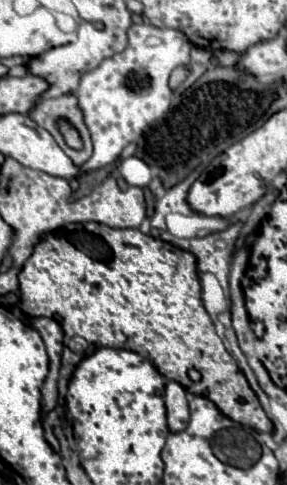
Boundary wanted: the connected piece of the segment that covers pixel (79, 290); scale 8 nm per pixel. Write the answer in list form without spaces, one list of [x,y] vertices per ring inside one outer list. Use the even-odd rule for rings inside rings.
[[[99,222],[65,224],[41,236],[33,254],[19,272],[19,292],[23,312],[29,316],[57,318],[65,338],[81,336],[93,348],[125,348],[151,360],[155,368],[167,378],[179,382],[189,394],[207,396],[225,416],[251,426],[255,430],[271,432],[271,420],[259,406],[257,396],[249,388],[245,376],[237,368],[231,354],[225,350],[221,338],[215,334],[213,322],[201,300],[201,286],[197,278],[197,260],[191,252],[179,250],[173,244],[157,240],[135,228],[109,228]],[[187,370],[199,370],[201,380],[193,382]]]

